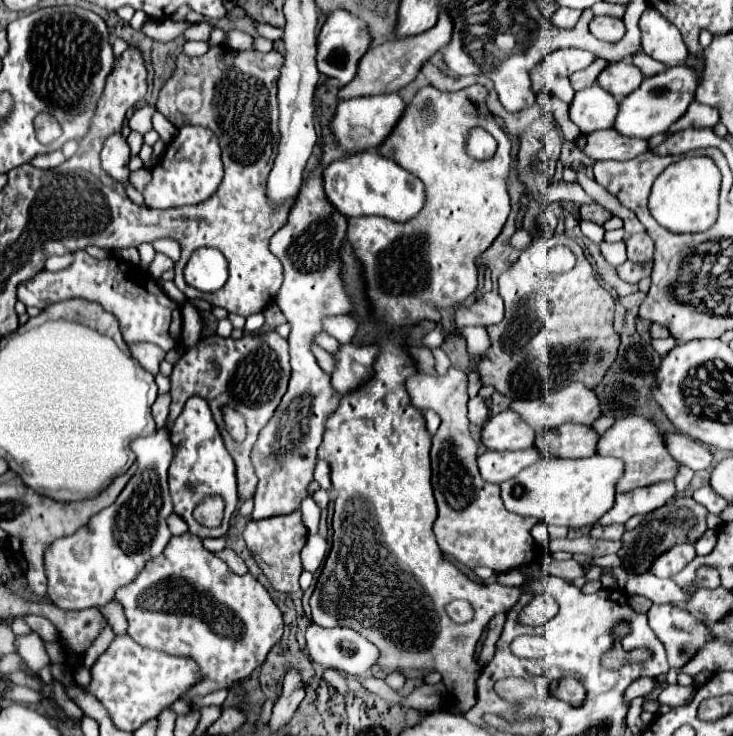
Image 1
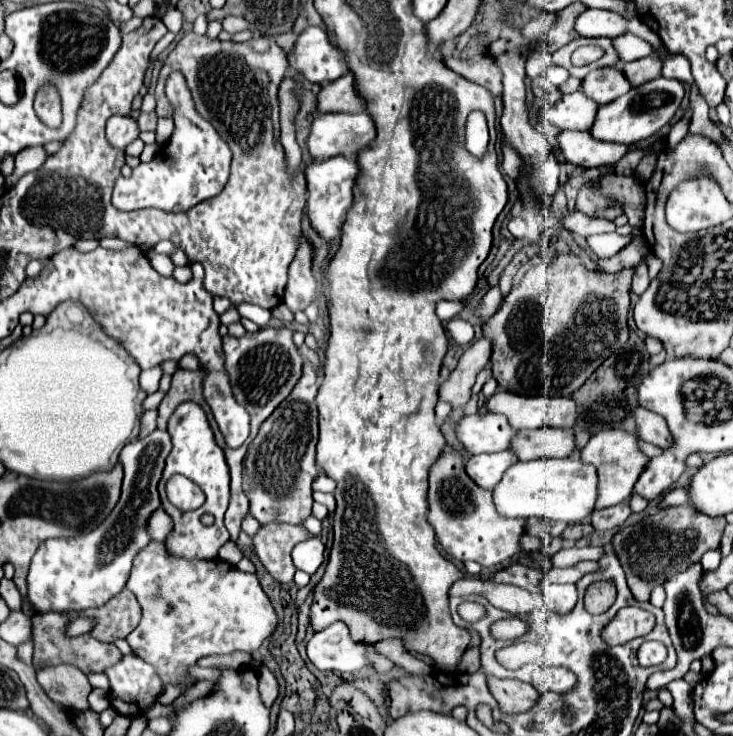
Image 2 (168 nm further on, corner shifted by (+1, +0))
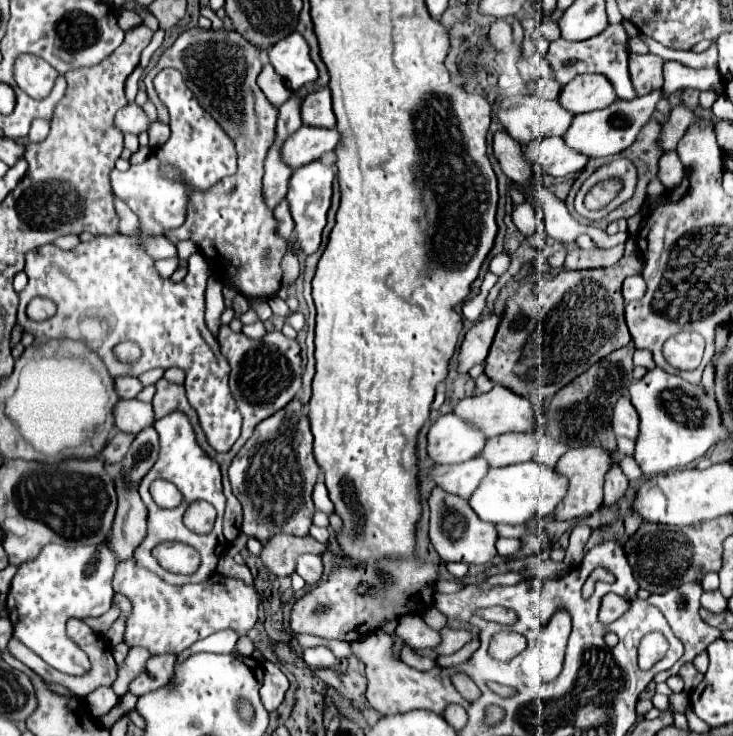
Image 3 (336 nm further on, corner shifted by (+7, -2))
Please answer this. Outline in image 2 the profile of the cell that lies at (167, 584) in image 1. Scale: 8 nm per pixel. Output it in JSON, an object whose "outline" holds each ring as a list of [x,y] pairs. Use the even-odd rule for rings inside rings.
{"outline":[[[151,542],[147,548],[143,548],[143,552],[135,556],[127,588],[135,594],[143,612],[143,620],[127,636],[127,642],[139,658],[155,666],[165,684],[185,684],[187,688],[195,686],[195,680],[189,676],[189,666],[195,666],[197,660],[213,654],[253,654],[275,632],[279,624],[277,612],[255,574],[241,572],[239,568],[219,558],[187,560],[183,556],[171,556],[163,542]]]}

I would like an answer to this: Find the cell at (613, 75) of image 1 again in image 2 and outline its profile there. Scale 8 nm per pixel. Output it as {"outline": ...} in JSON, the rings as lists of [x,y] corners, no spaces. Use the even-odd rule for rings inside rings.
{"outline":[[[617,66],[597,68],[583,78],[583,92],[601,106],[627,94],[629,90],[631,90],[631,84],[623,76],[623,70]]]}

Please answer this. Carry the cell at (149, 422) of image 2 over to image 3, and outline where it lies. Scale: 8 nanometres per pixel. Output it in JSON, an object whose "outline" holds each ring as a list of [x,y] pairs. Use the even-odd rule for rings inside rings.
{"outline":[[[115,432],[113,438],[109,438],[107,446],[103,448],[101,456],[105,458],[105,464],[109,466],[115,466],[121,462],[121,458],[127,454],[131,442],[133,442],[135,434],[125,434],[125,432]]]}

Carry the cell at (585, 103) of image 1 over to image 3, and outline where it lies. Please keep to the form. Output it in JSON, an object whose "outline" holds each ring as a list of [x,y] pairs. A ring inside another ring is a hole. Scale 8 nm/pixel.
{"outline":[[[509,96],[503,98],[497,110],[497,120],[503,124],[511,138],[515,138],[519,144],[529,144],[547,136],[563,136],[573,116],[557,100],[543,100],[537,96]]]}

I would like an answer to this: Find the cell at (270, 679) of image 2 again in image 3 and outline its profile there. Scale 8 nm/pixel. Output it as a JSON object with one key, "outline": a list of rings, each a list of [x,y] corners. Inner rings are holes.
{"outline":[[[265,662],[265,682],[261,686],[261,702],[263,706],[273,712],[281,702],[285,692],[289,690],[289,680],[281,672],[281,668],[273,662]]]}

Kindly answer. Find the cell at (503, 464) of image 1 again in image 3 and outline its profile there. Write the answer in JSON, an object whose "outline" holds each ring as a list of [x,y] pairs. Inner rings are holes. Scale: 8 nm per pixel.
{"outline":[[[477,456],[469,462],[461,462],[453,466],[433,466],[429,478],[437,488],[461,498],[469,498],[469,494],[473,494],[477,482],[481,482],[487,470],[489,464],[481,456]]]}

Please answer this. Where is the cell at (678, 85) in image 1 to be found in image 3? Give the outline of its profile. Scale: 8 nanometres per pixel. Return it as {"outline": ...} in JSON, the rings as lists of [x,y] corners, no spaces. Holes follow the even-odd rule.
{"outline":[[[661,90],[635,98],[633,102],[621,102],[615,100],[609,108],[597,110],[597,112],[589,112],[589,114],[579,114],[573,118],[569,130],[565,132],[563,140],[571,150],[577,150],[579,154],[587,156],[587,158],[603,158],[603,156],[615,156],[619,152],[623,152],[625,148],[629,148],[635,142],[635,136],[639,134],[639,130],[645,126],[645,122],[653,116],[655,106],[661,98]]]}

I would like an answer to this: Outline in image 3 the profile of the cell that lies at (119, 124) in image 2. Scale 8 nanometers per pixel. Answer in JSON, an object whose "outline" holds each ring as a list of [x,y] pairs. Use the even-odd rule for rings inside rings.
{"outline":[[[127,104],[117,112],[117,128],[131,134],[141,134],[149,128],[149,118],[137,104]]]}

